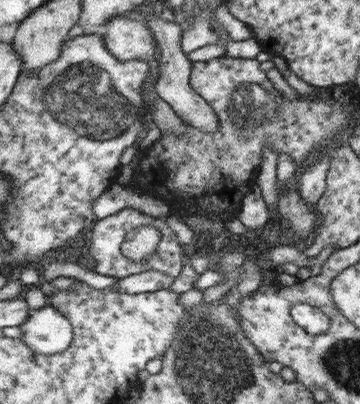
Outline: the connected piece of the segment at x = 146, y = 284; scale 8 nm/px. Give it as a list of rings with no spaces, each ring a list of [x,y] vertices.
[[[149,270],[118,279],[109,288],[119,293],[153,293],[161,289],[168,289],[172,281],[173,277]]]

